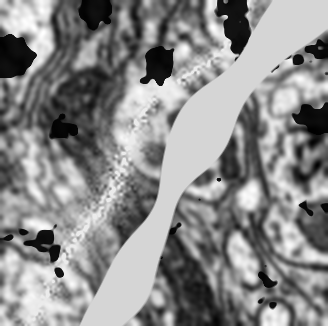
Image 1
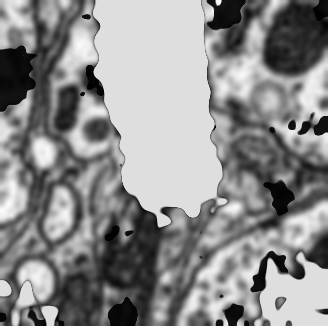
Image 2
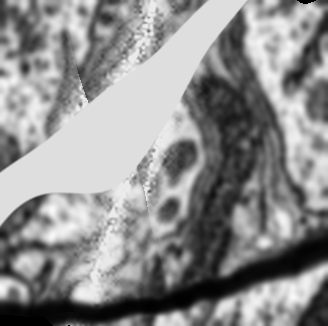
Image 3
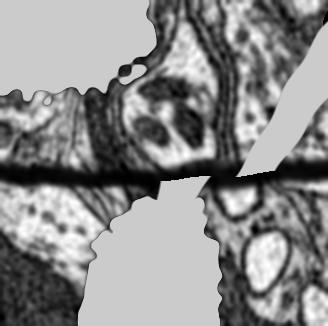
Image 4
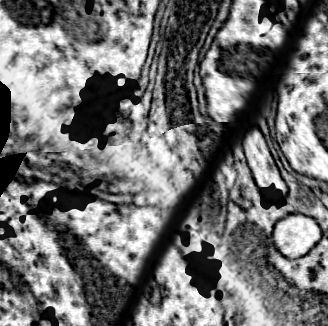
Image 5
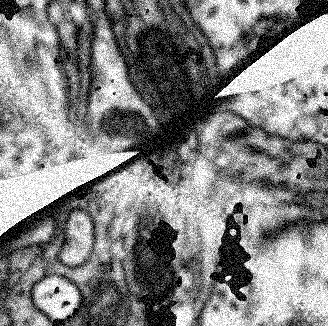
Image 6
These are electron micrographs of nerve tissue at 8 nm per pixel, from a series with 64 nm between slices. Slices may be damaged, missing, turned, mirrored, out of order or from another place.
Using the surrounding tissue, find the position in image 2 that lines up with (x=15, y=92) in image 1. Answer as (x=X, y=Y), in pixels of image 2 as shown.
(x=224, y=76)

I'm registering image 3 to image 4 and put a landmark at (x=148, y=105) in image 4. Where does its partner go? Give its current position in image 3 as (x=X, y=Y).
(x=173, y=182)

